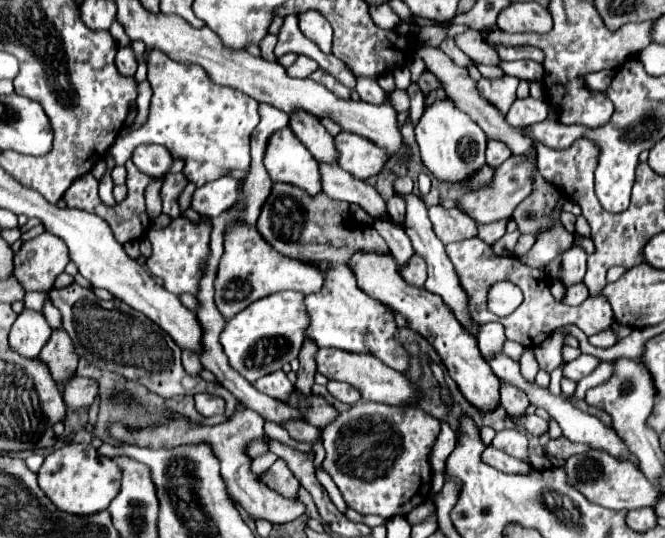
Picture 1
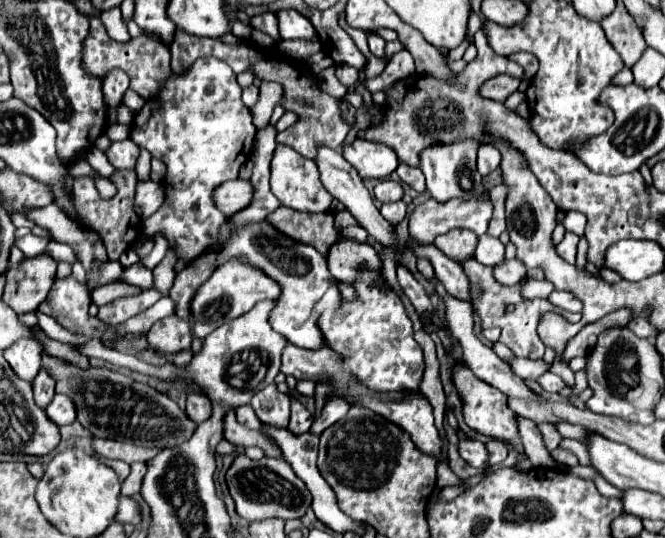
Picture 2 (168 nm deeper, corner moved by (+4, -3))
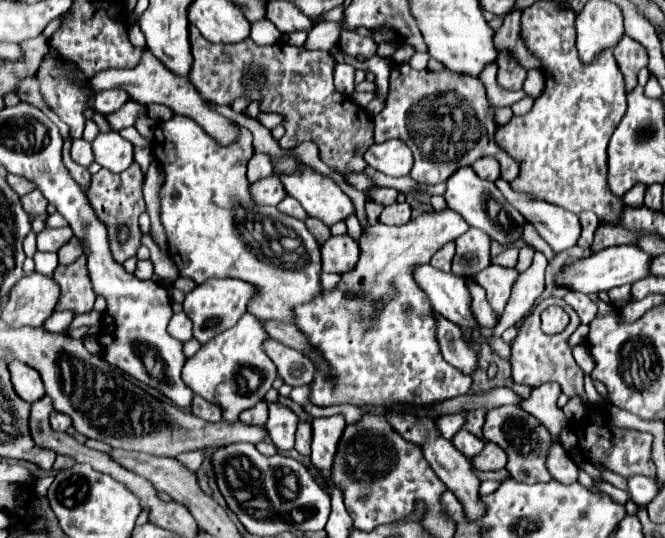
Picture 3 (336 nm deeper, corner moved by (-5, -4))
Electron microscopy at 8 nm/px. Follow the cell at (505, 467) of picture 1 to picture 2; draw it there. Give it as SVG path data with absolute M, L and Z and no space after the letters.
M459 439L459 455L471 465L471 467L487 467L487 449L481 441L475 439Z

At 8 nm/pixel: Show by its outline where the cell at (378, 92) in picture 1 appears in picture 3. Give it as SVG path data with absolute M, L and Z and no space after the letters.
M336 64L334 68L334 86L338 92L350 96L354 92L354 72L356 68L350 64Z

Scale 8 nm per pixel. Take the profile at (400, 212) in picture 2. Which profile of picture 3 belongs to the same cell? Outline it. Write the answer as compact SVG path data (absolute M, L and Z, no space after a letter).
M396 202L396 204L384 208L384 212L380 214L380 222L382 224L396 224L396 226L400 226L400 224L406 224L410 220L410 216L412 216L410 204L408 202L402 202L402 204Z

